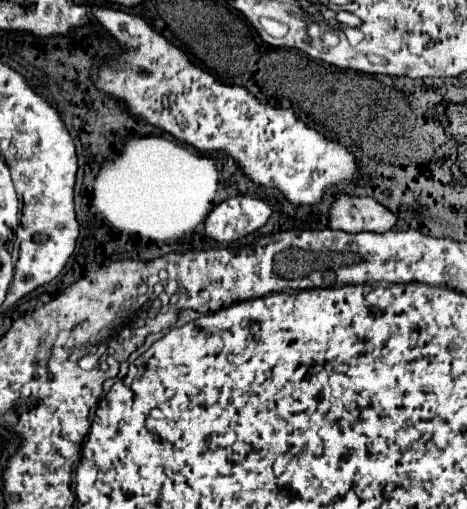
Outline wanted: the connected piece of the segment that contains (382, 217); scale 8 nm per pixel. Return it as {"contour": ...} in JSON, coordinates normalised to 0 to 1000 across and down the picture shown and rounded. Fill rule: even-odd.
{"contour":[[[719,379],[707,403],[702,446],[732,454],[801,454],[822,458],[844,446],[844,422],[792,387],[754,387]]]}

